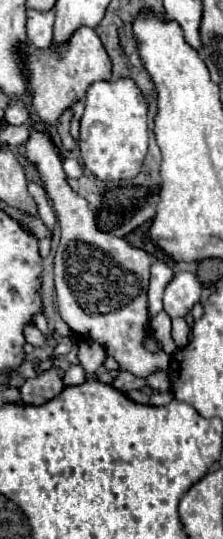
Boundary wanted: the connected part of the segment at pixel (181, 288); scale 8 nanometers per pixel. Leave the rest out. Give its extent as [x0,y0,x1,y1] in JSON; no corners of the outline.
[163,272,201,318]

